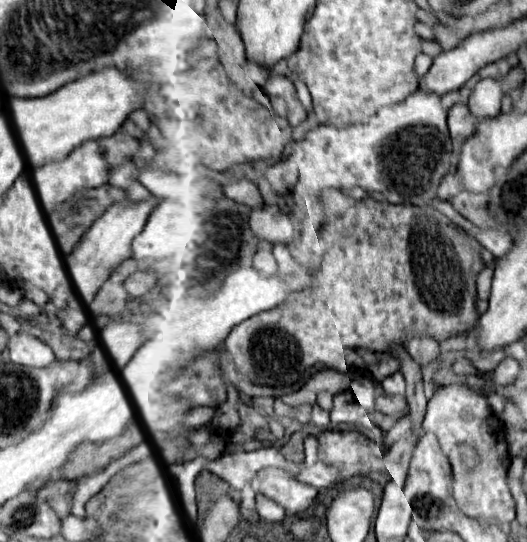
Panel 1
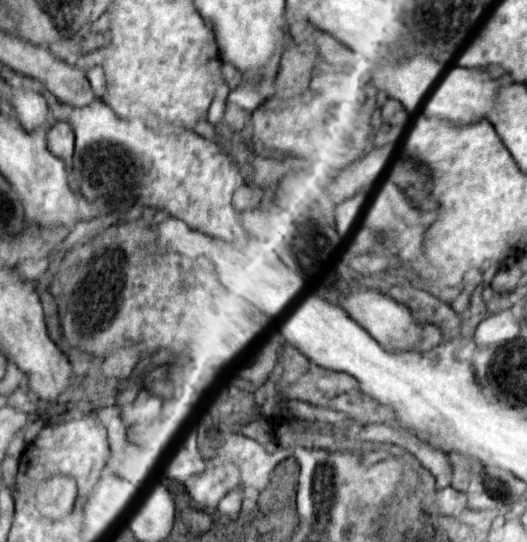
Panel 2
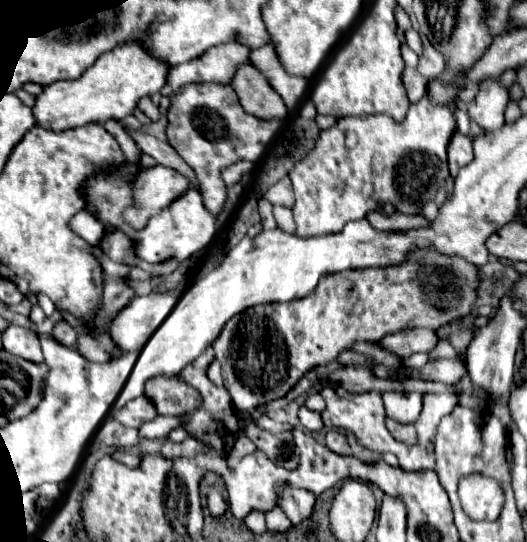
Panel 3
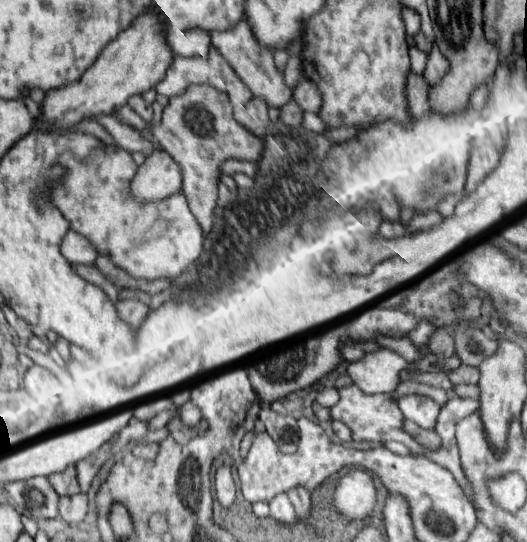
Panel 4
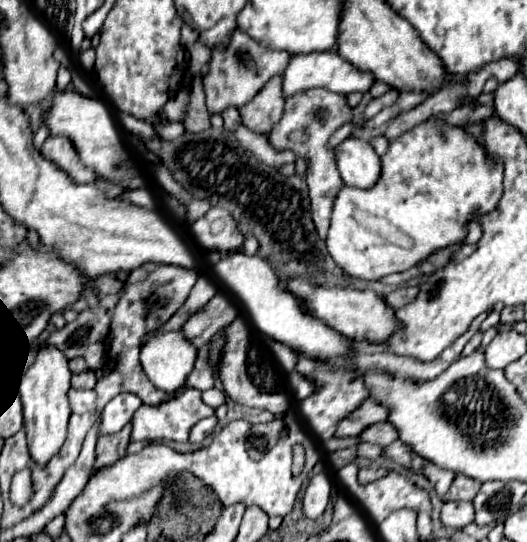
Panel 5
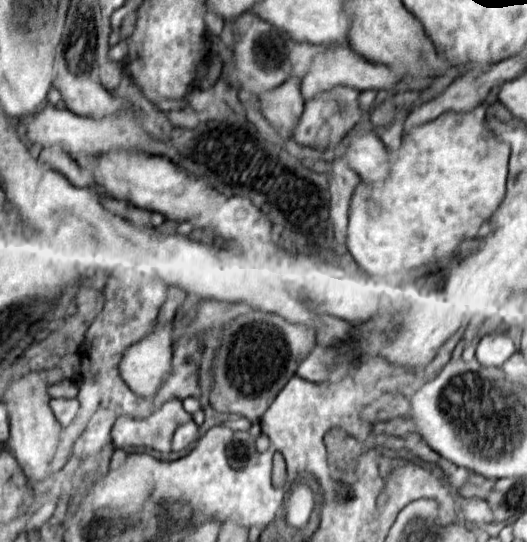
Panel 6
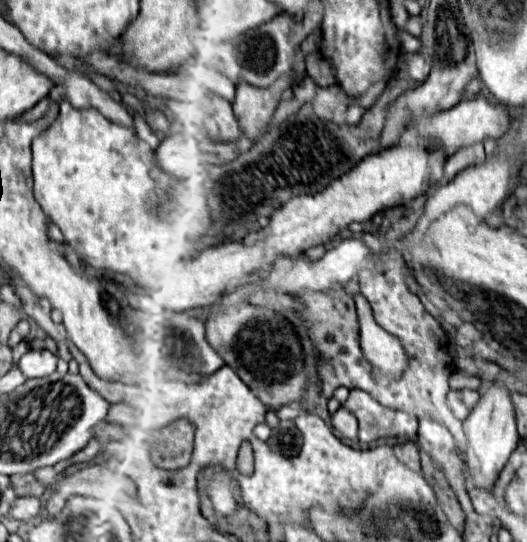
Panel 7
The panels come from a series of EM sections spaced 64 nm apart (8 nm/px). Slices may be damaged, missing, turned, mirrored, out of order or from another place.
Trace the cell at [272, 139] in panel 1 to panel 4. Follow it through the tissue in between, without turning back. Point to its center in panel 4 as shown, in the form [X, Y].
[199, 129]

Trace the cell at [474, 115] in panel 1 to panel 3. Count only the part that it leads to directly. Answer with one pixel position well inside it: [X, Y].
[488, 110]

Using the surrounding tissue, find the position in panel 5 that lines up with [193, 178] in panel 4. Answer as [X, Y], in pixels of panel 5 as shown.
[329, 171]

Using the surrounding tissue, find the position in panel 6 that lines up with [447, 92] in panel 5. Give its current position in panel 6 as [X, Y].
[457, 91]

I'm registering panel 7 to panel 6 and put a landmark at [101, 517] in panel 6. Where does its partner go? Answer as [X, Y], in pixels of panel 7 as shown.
[426, 511]

